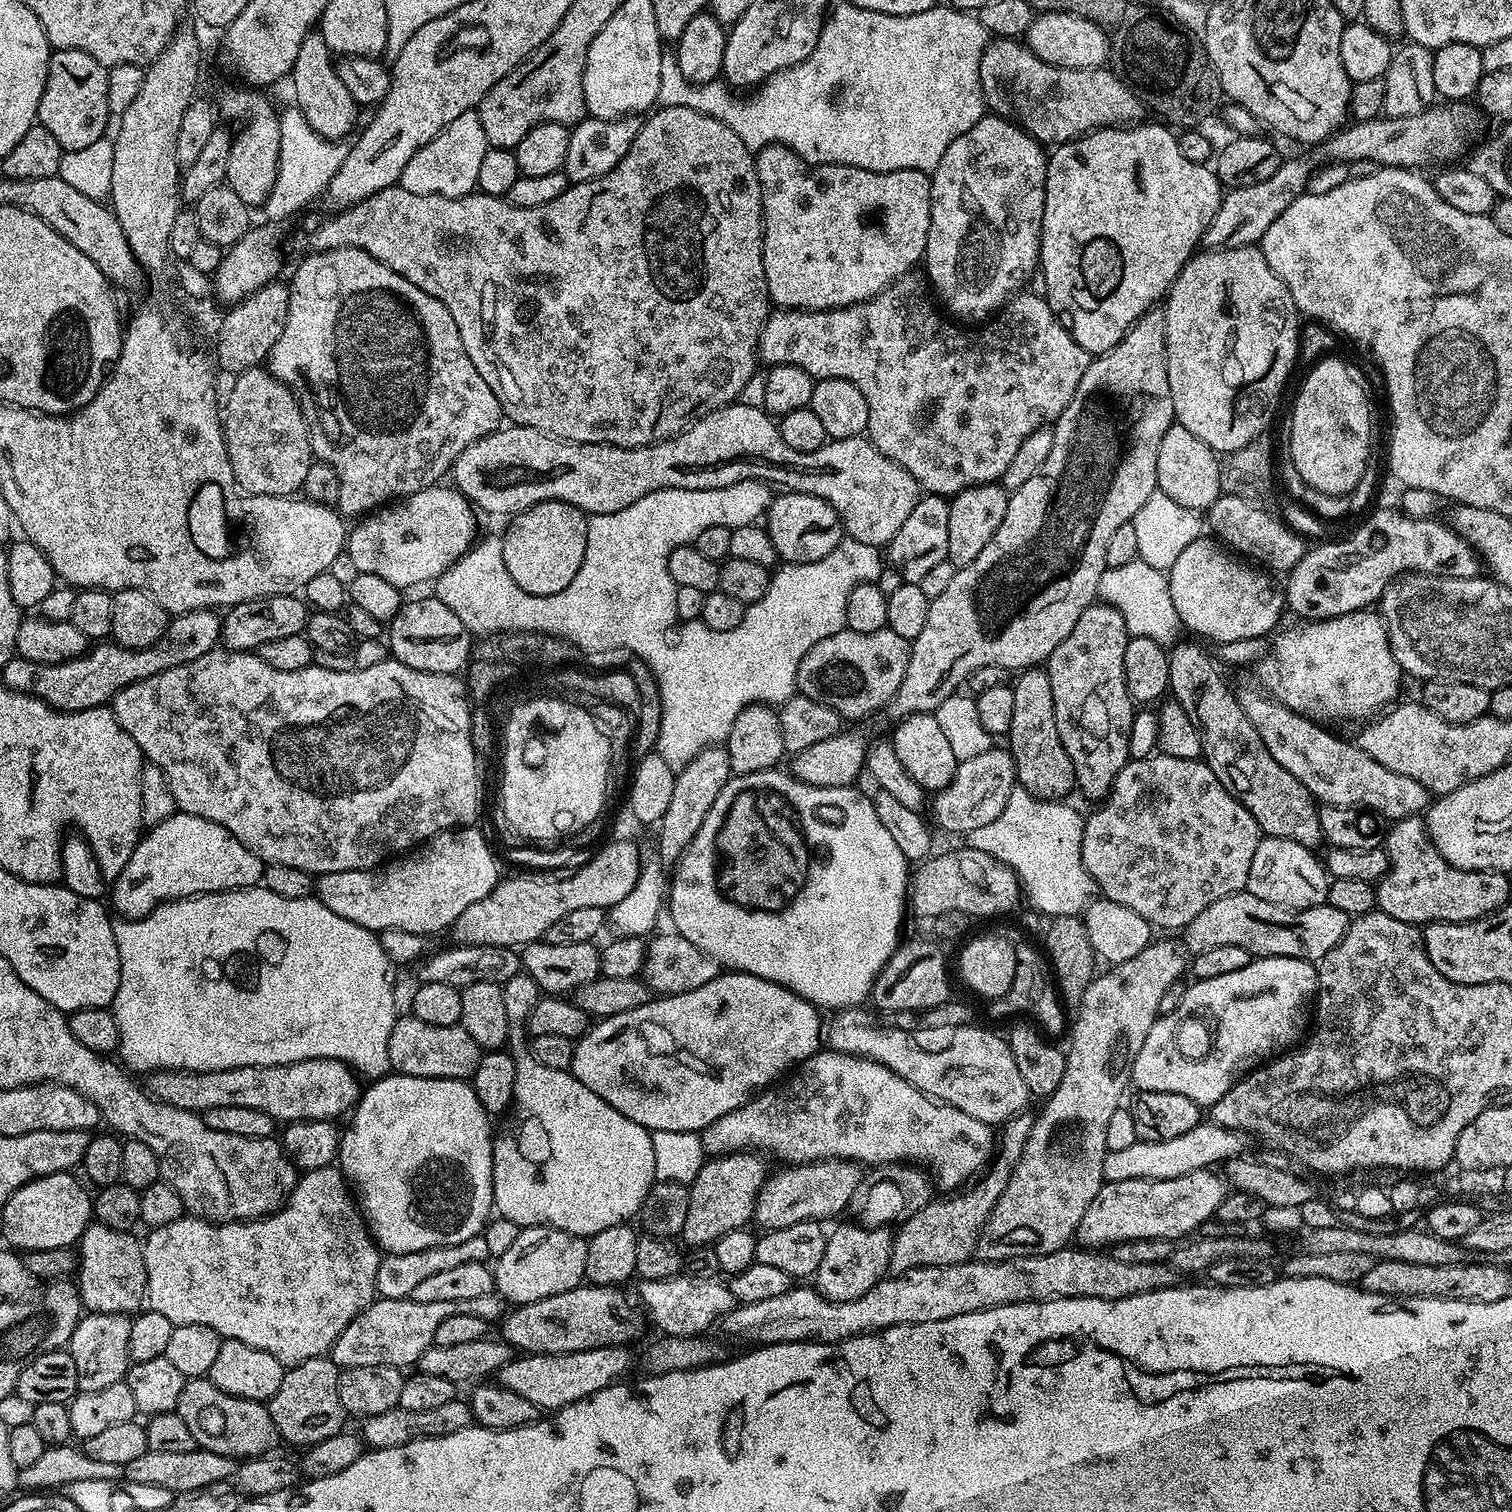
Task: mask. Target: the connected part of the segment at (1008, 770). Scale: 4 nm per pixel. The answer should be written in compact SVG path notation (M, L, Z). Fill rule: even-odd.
M994 746L986 750L986 754L978 754L975 758L966 758L957 763L950 784L931 797L931 819L934 824L936 819L937 829L945 828L948 832L967 834L970 830L978 830L978 826L987 826L994 822L994 818L998 818L998 814L1002 814L1006 801L1010 799L1010 790L1017 786L1011 751L1004 746Z

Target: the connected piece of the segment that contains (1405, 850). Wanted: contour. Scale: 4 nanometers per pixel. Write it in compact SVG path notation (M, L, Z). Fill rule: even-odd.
M1419 815L1397 820L1387 829L1388 869L1375 885L1376 905L1379 911L1398 918L1398 922L1423 926L1434 922L1470 922L1483 916L1489 916L1509 903L1509 877L1502 872L1475 872L1450 866L1434 846L1428 836L1428 827Z

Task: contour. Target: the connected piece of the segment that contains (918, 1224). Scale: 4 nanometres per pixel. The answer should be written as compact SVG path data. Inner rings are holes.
M1028 1114L1012 1117L1003 1125L1000 1153L997 1156L995 1153L983 1175L973 1179L969 1188L964 1188L945 1200L933 1198L926 1206L922 1206L922 1210L918 1210L918 1214L895 1229L888 1262L889 1273L899 1274L922 1266L950 1266L973 1259L979 1235L1011 1180L1016 1163L1023 1154L1024 1144L1030 1136L1033 1121L1033 1117L1028 1117Z

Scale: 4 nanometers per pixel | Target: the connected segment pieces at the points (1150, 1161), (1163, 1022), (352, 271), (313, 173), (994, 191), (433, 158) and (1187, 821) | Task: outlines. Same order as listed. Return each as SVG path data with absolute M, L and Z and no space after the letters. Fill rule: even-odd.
M1202 1122L1193 1130L1170 1138L1164 1142L1137 1140L1123 1150L1107 1150L1105 1161L1105 1181L1128 1181L1134 1178L1147 1180L1165 1180L1181 1177L1182 1174L1193 1173L1194 1170L1212 1168L1229 1159L1235 1159L1248 1146L1249 1135L1242 1131L1232 1131L1226 1127L1218 1127L1211 1122Z
M1261 956L1242 966L1242 970L1189 983L1176 1009L1165 1011L1150 1026L1150 1034L1146 1034L1146 1042L1142 1042L1142 1050L1138 1050L1132 1063L1131 1083L1141 1092L1166 1090L1183 1094L1201 1106L1218 1102L1242 1077L1305 1039L1316 998L1316 969L1313 961L1302 958Z
M335 248L325 252L309 251L307 255L308 257L297 266L292 281L287 281L289 309L286 322L281 337L274 343L267 356L266 367L272 376L282 381L287 388L295 389L296 384L300 383L308 387L308 392L296 392L296 401L300 404L308 427L313 457L338 470L340 489L335 507L340 515L345 518L360 518L389 502L403 500L405 496L418 490L439 485L443 481L440 479L443 476L445 479L451 473L452 464L458 458L458 454L466 450L466 446L474 446L474 442L486 438L501 427L500 400L494 394L494 390L486 386L486 378L482 378L482 374L474 370L474 362L470 362L470 354L466 354L466 346L462 346L462 334L458 334L458 326L454 326L450 310L446 310L446 306L442 306L438 298L426 294L426 290L418 290L414 282L406 282L402 274L390 270L390 266L378 262L378 258L366 254L366 250Z
M289 106L285 112L279 113L279 117L282 150L278 162L278 178L274 182L274 190L270 190L270 198L266 198L262 206L262 212L265 212L267 219L272 222L282 222L282 219L292 215L311 200L319 201L328 189L330 178L338 174L346 151L343 143L322 138L322 134L318 134L318 130L314 130L314 126L306 122L299 108Z
M985 114L981 120L974 122L966 134L954 138L942 154L942 162L938 162L935 172L931 173L932 181L932 201L930 202L930 234L926 238L926 250L922 268L928 271L926 275L927 283L931 291L940 295L939 303L945 309L949 308L953 312L951 315L957 321L976 320L972 322L984 322L993 314L999 313L1000 309L1021 291L1029 283L1032 273L1036 271L1040 263L1040 231L1042 230L1042 210L1046 206L1046 170L1048 169L1048 156L1039 140L1019 128L1016 124L1011 124L1009 120L1003 120L1000 116Z
M479 111L461 114L434 139L426 142L426 146L418 149L410 162L406 162L400 175L399 187L410 190L410 194L467 196L468 193L477 191L478 169L489 147L486 130L482 130Z
M1149 754L1129 759L1126 767L1118 774L1118 778L1114 778L1108 795L1093 808L1096 809L1090 814L1087 813L1082 830L1082 862L1090 878L1094 878L1099 895L1103 899L1118 902L1118 906L1126 906L1129 910L1142 914L1142 918L1146 918L1146 922L1151 924L1153 929L1177 928L1177 930L1183 930L1190 922L1194 922L1194 918L1198 918L1198 914L1202 914L1202 910L1206 910L1206 906L1218 902L1218 898L1226 898L1230 894L1247 889L1250 862L1262 838L1260 827L1258 822L1254 822L1254 814L1250 814L1250 810L1246 810L1246 806L1242 806L1238 798L1230 795L1226 786L1218 782L1218 778L1214 778L1214 770L1210 770L1210 766L1204 763L1203 759L1170 758L1163 754Z

